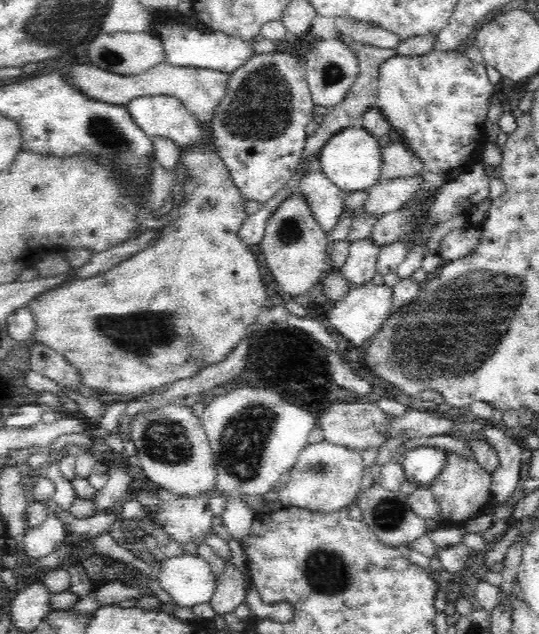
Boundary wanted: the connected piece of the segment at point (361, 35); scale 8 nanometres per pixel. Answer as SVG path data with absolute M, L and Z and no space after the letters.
M339 16L334 19L334 24L338 32L353 40L356 47L373 45L379 48L396 49L402 41L393 32L374 26L372 22Z

